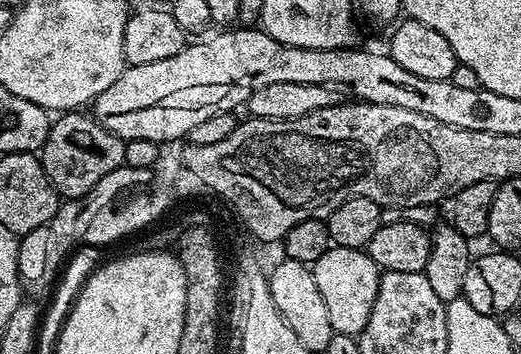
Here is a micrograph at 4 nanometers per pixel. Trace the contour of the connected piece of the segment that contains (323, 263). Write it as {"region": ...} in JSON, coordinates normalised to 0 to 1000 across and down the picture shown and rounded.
{"region":[[[633,695],[607,743],[597,746],[603,794],[618,825],[618,850],[633,893],[633,918],[647,946],[687,952],[718,873],[726,839],[726,805],[733,774],[729,751],[706,723],[699,703],[664,703]]]}

